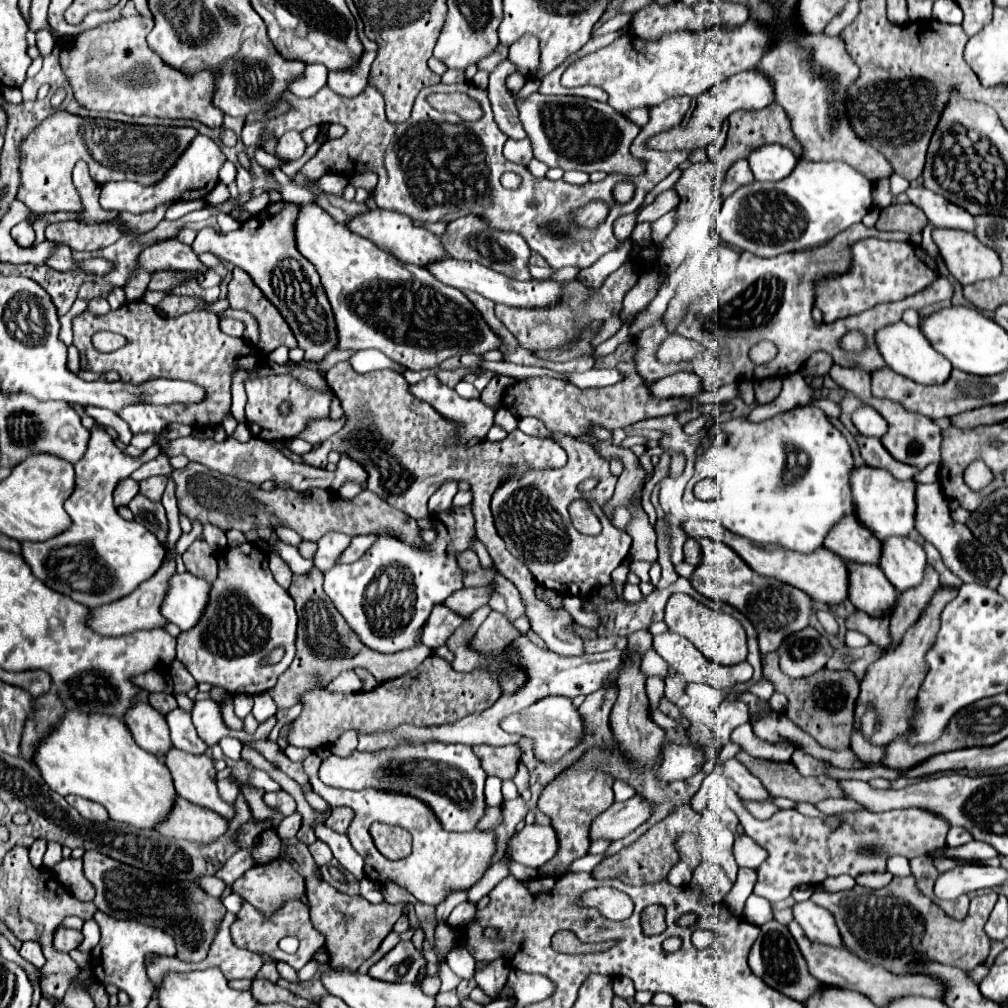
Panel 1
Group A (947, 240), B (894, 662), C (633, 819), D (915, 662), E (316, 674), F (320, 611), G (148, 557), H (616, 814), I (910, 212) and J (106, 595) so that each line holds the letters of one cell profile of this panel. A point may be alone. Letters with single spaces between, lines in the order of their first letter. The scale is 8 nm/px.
A
B D
C H
E F
G J
I

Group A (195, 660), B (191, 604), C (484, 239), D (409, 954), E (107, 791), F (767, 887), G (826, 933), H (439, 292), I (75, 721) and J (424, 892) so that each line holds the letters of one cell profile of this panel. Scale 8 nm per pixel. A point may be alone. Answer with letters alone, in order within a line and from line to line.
A
B
C
D
E I
F
G
H
J

